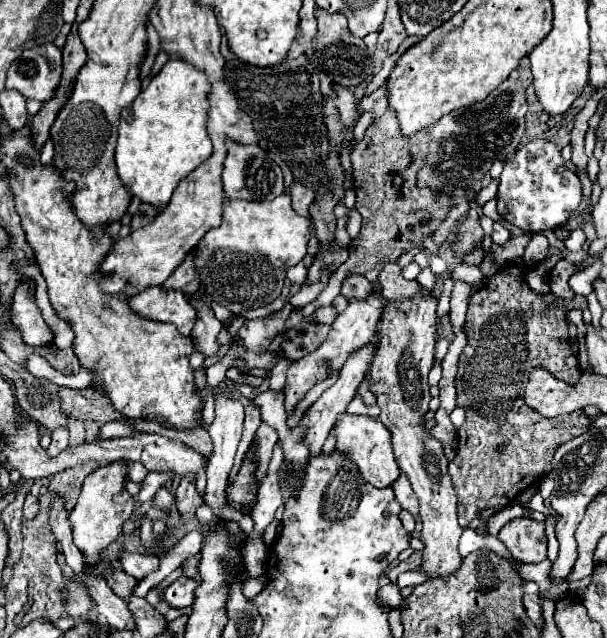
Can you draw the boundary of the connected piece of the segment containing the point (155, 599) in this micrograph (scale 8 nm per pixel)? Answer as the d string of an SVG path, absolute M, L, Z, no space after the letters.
M176 569L170 575L168 575L163 581L161 581L158 585L151 588L145 596L145 599L150 604L158 604L160 602L160 597L164 588L168 587L173 581L177 580L179 577L183 575L181 569Z

